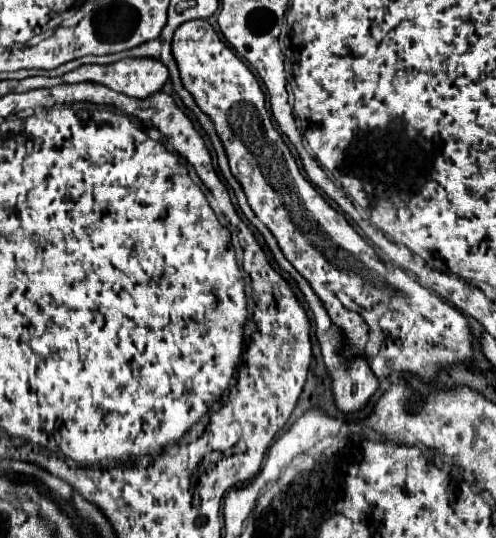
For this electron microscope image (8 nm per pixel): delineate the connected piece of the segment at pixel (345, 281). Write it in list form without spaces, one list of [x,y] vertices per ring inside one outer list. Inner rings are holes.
[[[188,21],[180,25],[172,41],[174,59],[178,61],[180,77],[184,87],[194,95],[196,103],[202,105],[202,111],[210,115],[216,125],[216,131],[226,147],[232,175],[242,183],[248,203],[256,217],[272,231],[286,259],[310,281],[314,293],[326,305],[332,321],[340,325],[348,339],[346,355],[364,355],[370,359],[370,367],[376,377],[388,377],[390,373],[412,371],[426,381],[430,381],[442,365],[452,365],[472,357],[472,337],[466,317],[438,295],[430,293],[418,283],[416,277],[408,275],[404,269],[386,265],[376,251],[356,233],[348,219],[330,207],[324,195],[300,173],[294,155],[284,143],[282,135],[272,123],[272,117],[266,109],[266,97],[260,89],[258,79],[252,75],[248,65],[238,59],[238,55],[218,37],[208,21]],[[376,327],[384,333],[382,343],[372,343],[372,329]]]

